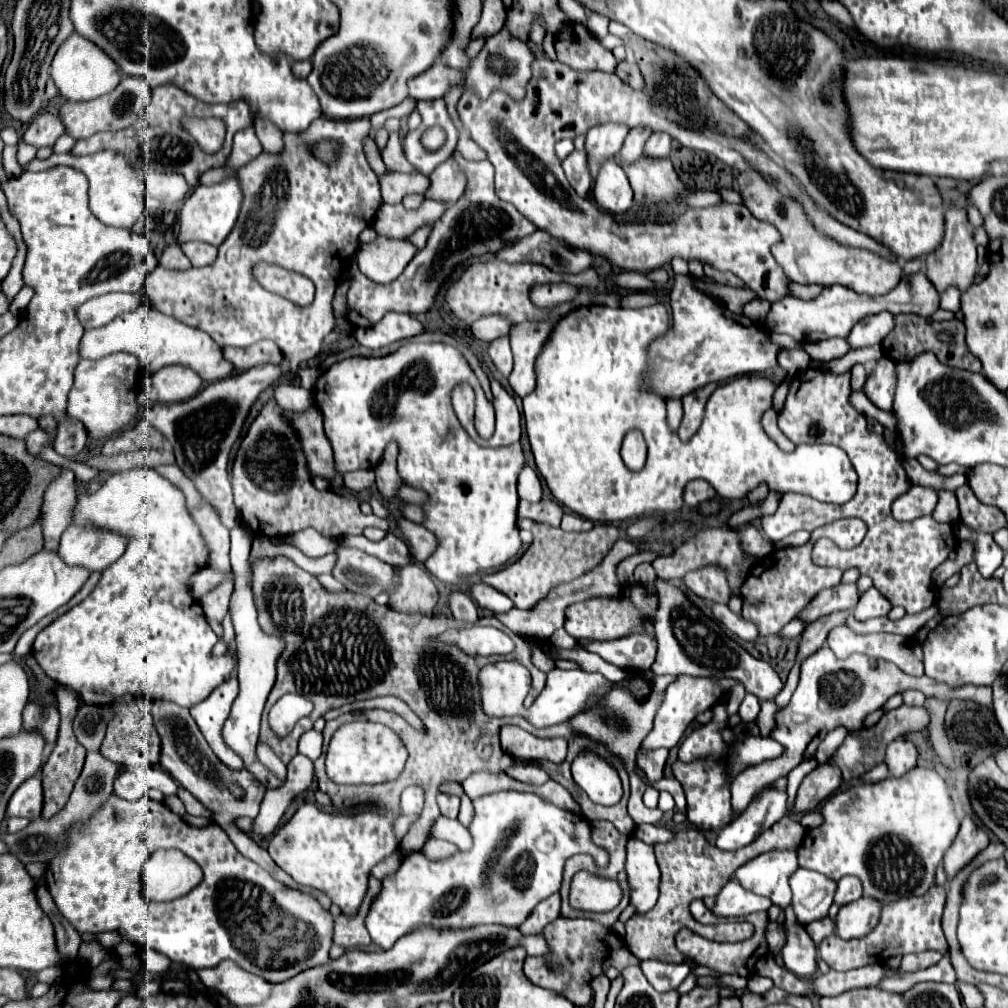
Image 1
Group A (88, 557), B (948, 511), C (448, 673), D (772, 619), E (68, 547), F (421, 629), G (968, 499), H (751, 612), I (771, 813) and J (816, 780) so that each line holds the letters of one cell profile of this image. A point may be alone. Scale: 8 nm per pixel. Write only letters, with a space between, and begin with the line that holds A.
A E
B
C F
D H
G
I
J

